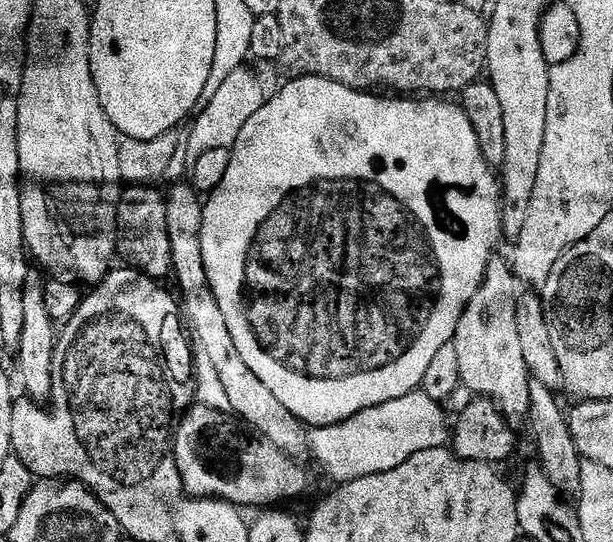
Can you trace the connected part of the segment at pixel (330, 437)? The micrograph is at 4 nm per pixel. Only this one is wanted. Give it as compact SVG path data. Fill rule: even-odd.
M417 389L406 397L359 411L344 423L311 428L308 432L310 455L320 462L321 469L336 485L398 469L398 465L410 461L414 453L443 447L449 442L450 423L444 420L444 411L440 407L443 406L437 400Z

